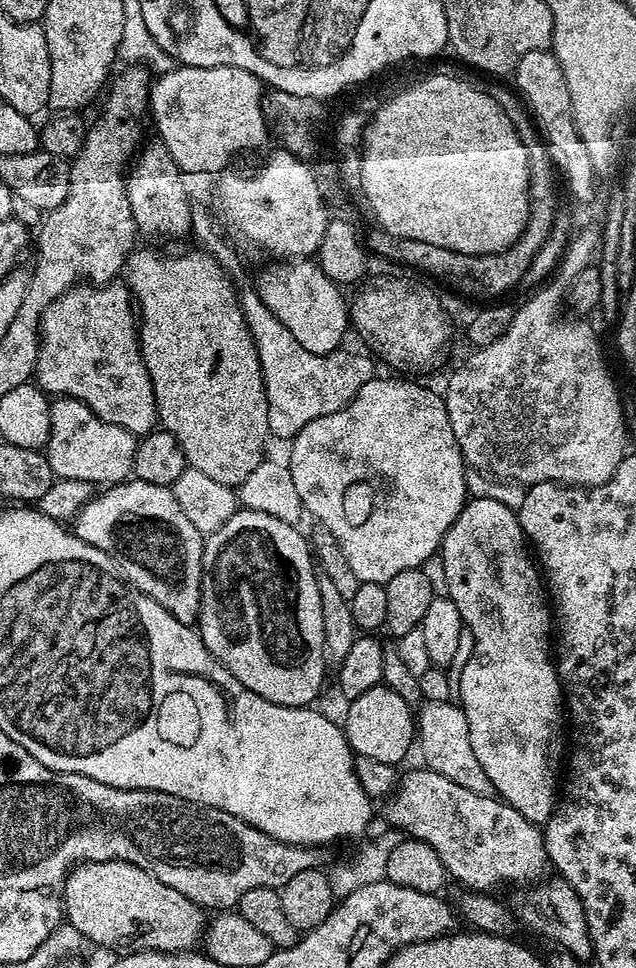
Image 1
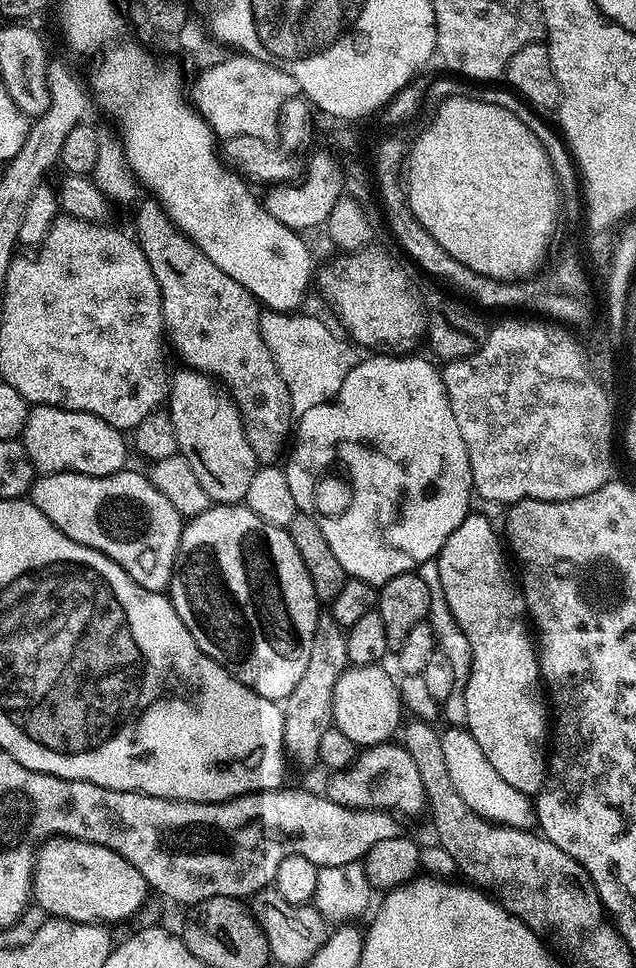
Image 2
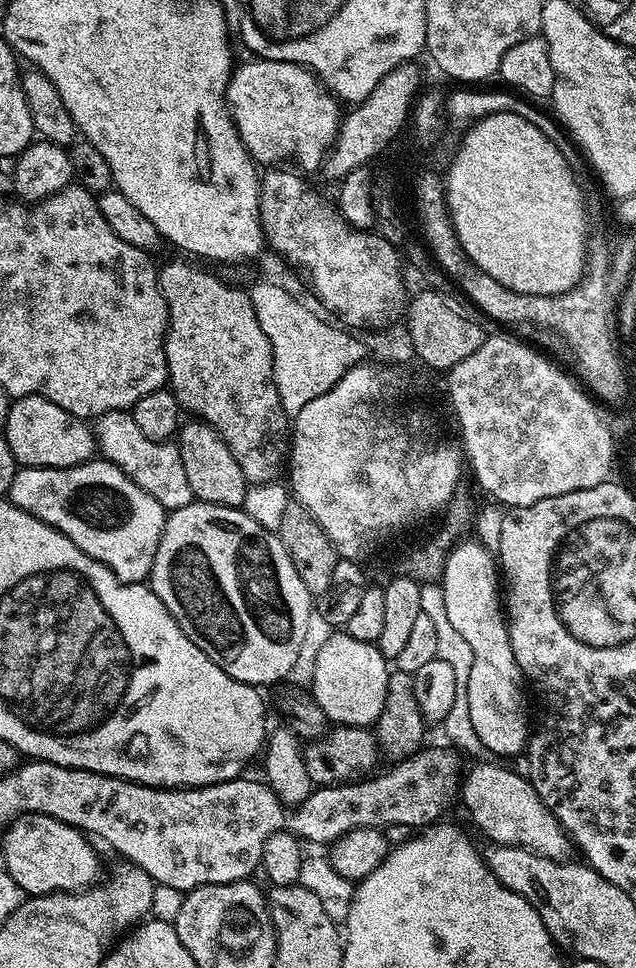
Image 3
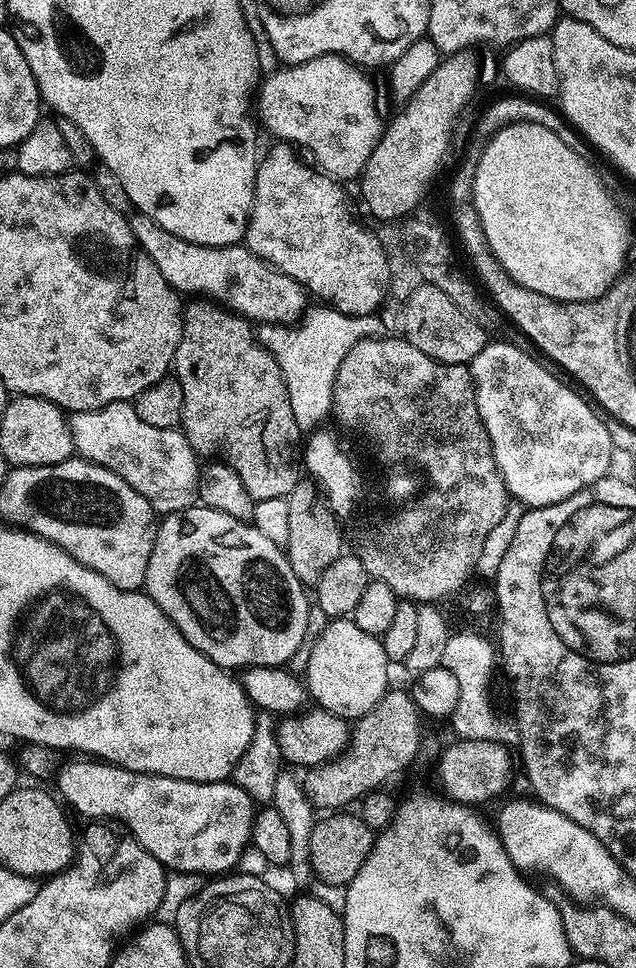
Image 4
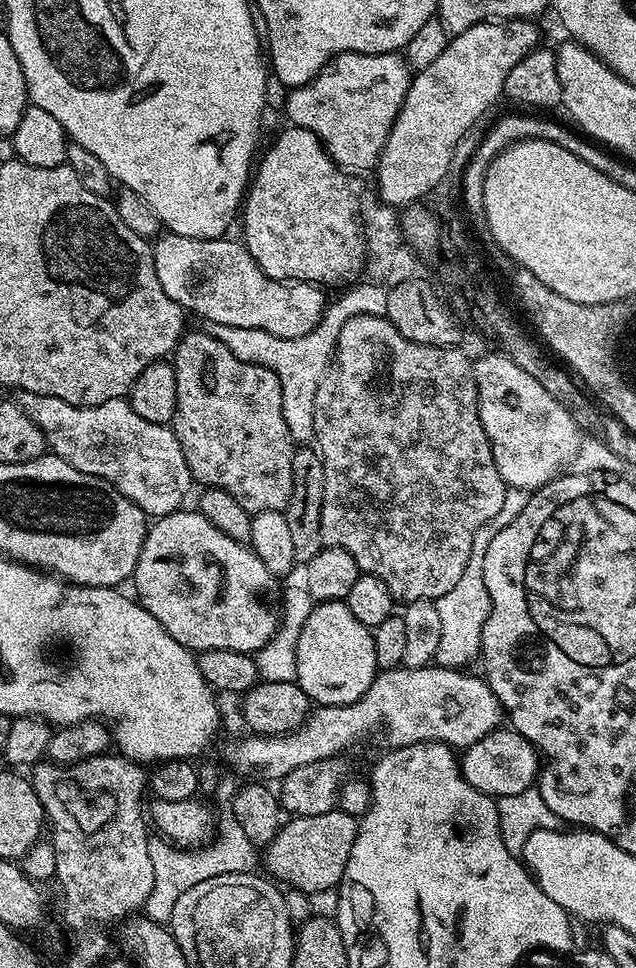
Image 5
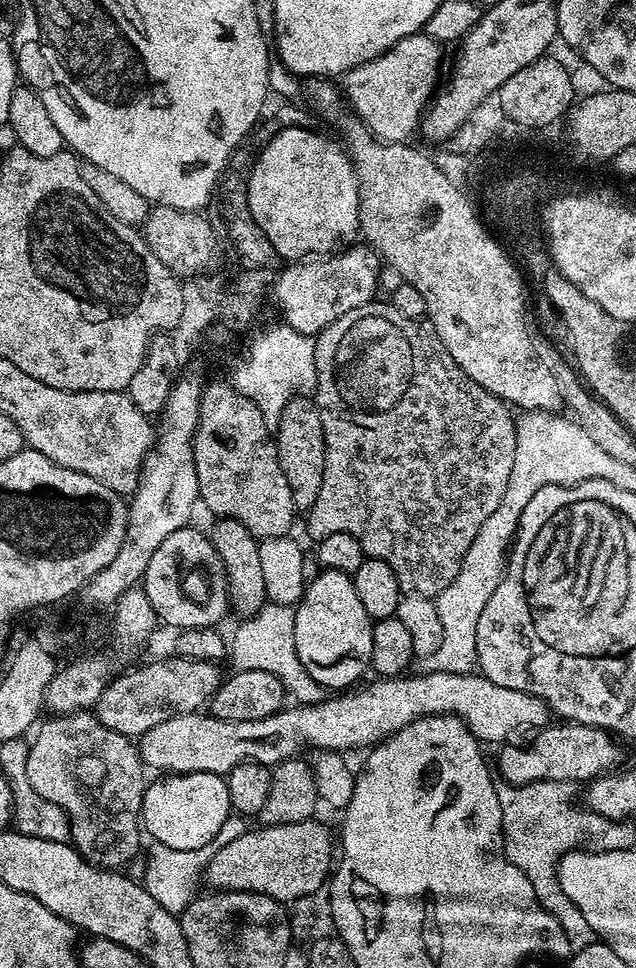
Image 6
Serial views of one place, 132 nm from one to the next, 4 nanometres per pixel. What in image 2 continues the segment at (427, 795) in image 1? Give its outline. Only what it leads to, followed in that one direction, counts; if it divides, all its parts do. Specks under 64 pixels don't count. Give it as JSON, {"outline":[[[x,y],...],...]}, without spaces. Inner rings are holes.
{"outline":[[[398,742],[365,747],[351,767],[342,772],[332,772],[329,777],[326,796],[327,799],[338,802],[338,806],[374,812],[395,810],[401,817],[416,816],[420,811],[425,811],[426,795],[418,766],[414,766],[410,754],[406,754],[406,750]]]}

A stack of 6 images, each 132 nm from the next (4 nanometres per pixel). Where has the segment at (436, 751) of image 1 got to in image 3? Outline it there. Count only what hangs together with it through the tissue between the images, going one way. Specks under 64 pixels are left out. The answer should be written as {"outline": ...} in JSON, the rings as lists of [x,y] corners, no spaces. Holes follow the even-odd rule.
{"outline":[[[476,762],[472,769],[467,769],[466,775],[463,777],[462,780],[462,800],[464,796],[464,804],[468,807],[468,812],[472,815],[472,820],[474,823],[477,824],[478,827],[481,828],[482,831],[485,832],[486,835],[489,836],[490,839],[493,841],[491,842],[493,845],[496,846],[507,846],[510,848],[529,848],[530,851],[538,853],[539,856],[545,856],[546,858],[550,858],[551,860],[558,860],[561,862],[567,861],[569,859],[568,856],[571,852],[574,852],[574,845],[568,835],[567,832],[564,831],[563,828],[560,827],[560,823],[556,821],[554,818],[554,814],[552,811],[544,805],[542,802],[542,798],[538,795],[538,793],[534,790],[534,786],[532,785],[531,780],[528,779],[527,775],[520,774],[518,776],[514,772],[510,772],[506,768],[499,768],[496,764],[480,764],[484,762]]]}

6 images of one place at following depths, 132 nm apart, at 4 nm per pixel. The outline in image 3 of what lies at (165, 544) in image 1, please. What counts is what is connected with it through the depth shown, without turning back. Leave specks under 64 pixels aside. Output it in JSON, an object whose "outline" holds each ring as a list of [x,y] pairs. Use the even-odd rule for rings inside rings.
{"outline":[[[93,458],[88,463],[73,468],[17,467],[7,499],[26,514],[58,529],[78,546],[78,550],[107,566],[125,584],[138,584],[151,577],[154,554],[158,550],[158,542],[164,529],[166,509],[150,494],[146,494],[146,490],[139,488],[118,466],[107,460]]]}

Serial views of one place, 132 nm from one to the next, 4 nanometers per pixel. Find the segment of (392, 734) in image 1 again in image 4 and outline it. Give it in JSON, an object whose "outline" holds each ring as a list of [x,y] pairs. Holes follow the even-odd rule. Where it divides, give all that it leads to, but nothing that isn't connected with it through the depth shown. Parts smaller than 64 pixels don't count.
{"outline":[[[332,618],[327,623],[308,656],[307,692],[313,701],[316,699],[320,703],[317,705],[323,711],[355,722],[374,710],[376,703],[389,691],[390,661],[381,637],[358,630],[351,618]]]}

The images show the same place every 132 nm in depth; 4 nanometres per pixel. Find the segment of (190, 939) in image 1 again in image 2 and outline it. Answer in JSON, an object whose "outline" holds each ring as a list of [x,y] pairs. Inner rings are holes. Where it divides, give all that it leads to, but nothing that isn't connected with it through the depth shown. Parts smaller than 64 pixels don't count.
{"outline":[[[68,837],[53,838],[40,846],[34,861],[32,888],[35,903],[40,903],[49,917],[105,926],[112,926],[115,920],[130,919],[150,895],[146,878],[122,854],[94,842]]]}

